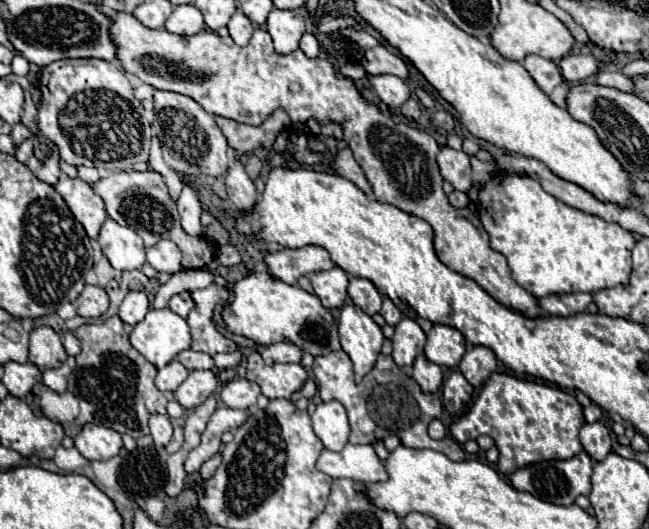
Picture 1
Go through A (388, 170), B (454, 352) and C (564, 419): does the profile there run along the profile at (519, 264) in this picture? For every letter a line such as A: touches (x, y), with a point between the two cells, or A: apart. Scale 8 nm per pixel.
A: touches (504, 258)
B: apart
C: apart

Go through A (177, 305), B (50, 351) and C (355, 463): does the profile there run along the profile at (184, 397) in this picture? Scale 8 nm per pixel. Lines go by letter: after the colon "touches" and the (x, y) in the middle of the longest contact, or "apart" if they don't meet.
A: apart
B: apart
C: apart

